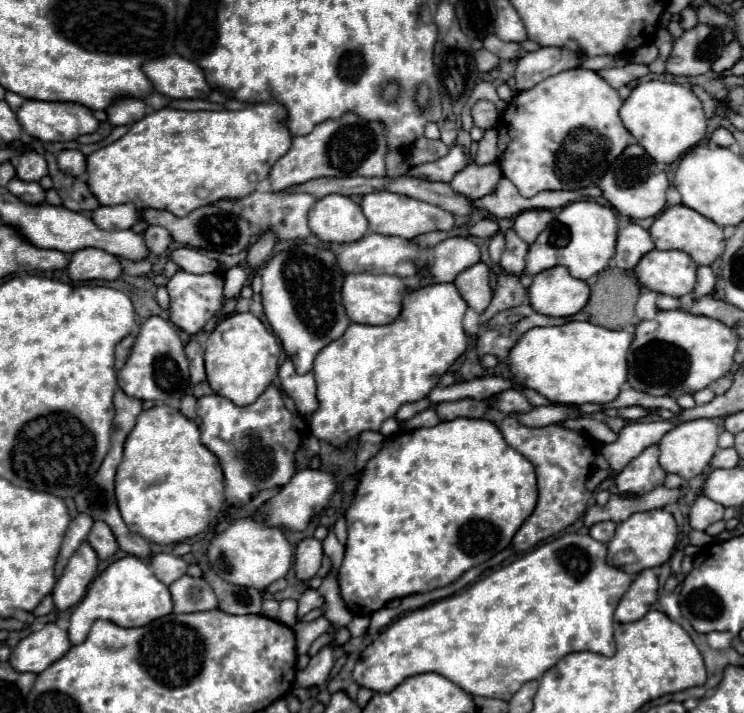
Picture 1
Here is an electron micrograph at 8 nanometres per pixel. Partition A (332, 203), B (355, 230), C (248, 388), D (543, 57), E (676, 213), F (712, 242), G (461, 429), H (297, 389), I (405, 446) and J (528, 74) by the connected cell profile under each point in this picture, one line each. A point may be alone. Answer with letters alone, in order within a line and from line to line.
A B
C
D J
E F
G I
H

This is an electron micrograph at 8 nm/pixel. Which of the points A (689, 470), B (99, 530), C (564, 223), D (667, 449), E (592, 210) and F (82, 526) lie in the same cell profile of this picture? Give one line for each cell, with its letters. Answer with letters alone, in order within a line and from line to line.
A D
B
C E
F

